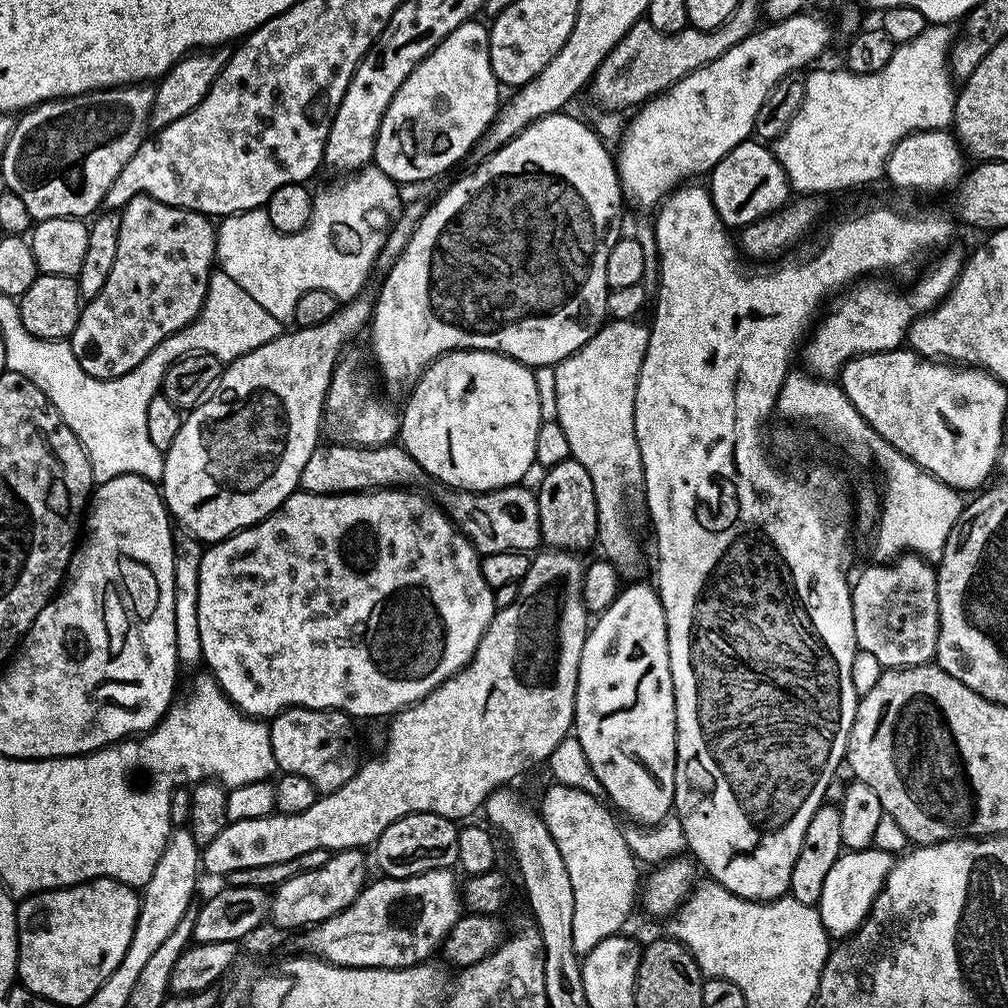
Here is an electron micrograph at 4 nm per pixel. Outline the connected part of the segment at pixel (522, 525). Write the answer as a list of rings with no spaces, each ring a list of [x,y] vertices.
[[[513,486],[510,488],[499,488],[493,492],[461,492],[459,490],[444,490],[438,496],[438,503],[449,516],[453,524],[468,537],[468,540],[476,547],[481,557],[503,552],[525,552],[531,553],[541,547],[540,519],[538,518],[538,502],[535,491],[530,487]]]

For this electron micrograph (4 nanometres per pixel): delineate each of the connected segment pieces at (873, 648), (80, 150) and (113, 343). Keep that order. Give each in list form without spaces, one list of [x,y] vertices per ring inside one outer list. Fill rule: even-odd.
[[[905,554],[891,563],[870,563],[852,584],[856,647],[874,654],[885,670],[913,668],[935,657],[940,634],[936,568],[919,555]]]
[[[121,86],[84,92],[80,96],[66,96],[63,100],[48,100],[45,104],[27,109],[13,123],[6,150],[2,153],[3,187],[22,198],[33,221],[49,220],[55,216],[91,217],[97,211],[95,208],[103,205],[106,190],[110,190],[122,166],[130,162],[149,135],[155,97],[155,91],[148,86]]]
[[[135,196],[134,198],[130,198],[127,207],[120,212],[118,254],[114,257],[114,266],[110,269],[110,278],[106,278],[106,286],[102,286],[100,293],[93,300],[87,301],[81,307],[78,326],[74,329],[70,337],[70,343],[74,350],[74,358],[78,358],[78,366],[82,366],[82,370],[86,370],[86,374],[90,374],[99,380],[113,380],[114,378],[118,378],[122,374],[134,370],[134,366],[141,364],[152,353],[154,346],[158,346],[158,342],[170,338],[175,332],[182,330],[187,324],[194,322],[198,318],[198,314],[206,302],[208,277],[212,275],[214,265],[216,264],[216,229],[217,225],[209,217],[202,215],[200,212],[186,210],[178,206],[170,206],[166,202],[158,202],[149,196]]]

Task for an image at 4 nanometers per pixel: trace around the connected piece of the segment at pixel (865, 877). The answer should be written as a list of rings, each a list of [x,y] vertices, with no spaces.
[[[873,847],[841,851],[834,866],[830,866],[830,874],[826,874],[826,883],[822,886],[822,898],[818,905],[822,926],[829,937],[847,938],[860,929],[872,910],[873,902],[884,889],[884,880],[890,874],[893,863],[893,853]]]

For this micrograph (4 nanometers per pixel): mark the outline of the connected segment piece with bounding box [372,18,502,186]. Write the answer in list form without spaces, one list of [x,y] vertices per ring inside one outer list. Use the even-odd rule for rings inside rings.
[[[473,18],[455,28],[428,57],[414,66],[410,78],[398,86],[398,94],[394,94],[382,118],[372,159],[375,167],[396,181],[397,185],[416,184],[419,180],[428,180],[454,167],[463,156],[467,157],[471,153],[472,147],[496,118],[502,103],[502,88],[490,66],[489,29],[485,25],[483,28],[478,21]]]

